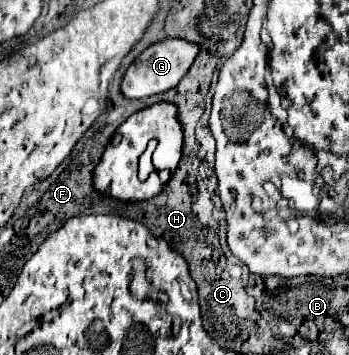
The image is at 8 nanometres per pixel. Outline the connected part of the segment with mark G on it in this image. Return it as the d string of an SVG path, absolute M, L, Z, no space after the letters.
M165 38L163 42L149 46L125 72L125 78L121 82L121 92L127 98L141 100L141 98L149 98L159 92L167 92L167 90L175 88L185 78L185 74L193 66L195 58L199 56L199 52L201 52L201 48L197 44L187 42L187 40L173 40L173 38Z

